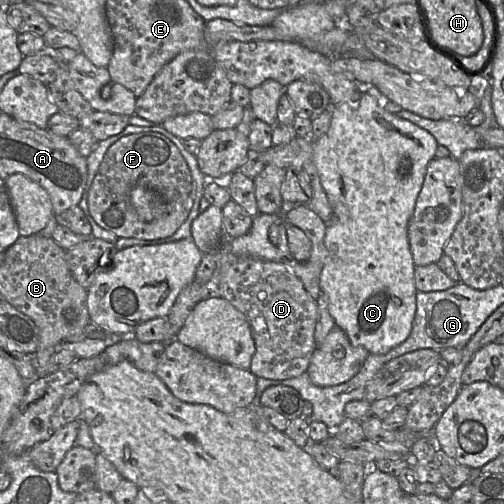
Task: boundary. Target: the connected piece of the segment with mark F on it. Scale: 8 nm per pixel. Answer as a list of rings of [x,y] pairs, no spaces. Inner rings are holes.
[[[146,130],[121,137],[107,150],[88,193],[88,207],[91,216],[104,229],[118,237],[154,240],[172,236],[185,222],[193,206],[194,182],[187,162],[178,148],[160,132]],[[143,186],[159,192],[166,201],[166,213],[151,222],[142,221],[130,201],[134,187]]]

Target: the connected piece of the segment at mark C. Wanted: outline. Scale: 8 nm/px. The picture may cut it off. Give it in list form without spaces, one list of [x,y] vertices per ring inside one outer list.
[[[362,87],[352,100],[332,106],[332,118],[328,131],[313,141],[312,161],[315,164],[321,185],[331,206],[331,219],[326,222],[324,244],[327,250],[325,265],[320,275],[320,290],[328,298],[328,309],[335,325],[341,328],[354,346],[364,347],[371,354],[386,354],[403,343],[410,335],[416,312],[415,264],[408,240],[408,224],[413,215],[419,192],[422,188],[428,163],[435,158],[438,147],[436,139],[428,131],[408,120],[391,114],[383,108],[383,98],[376,88]]]

